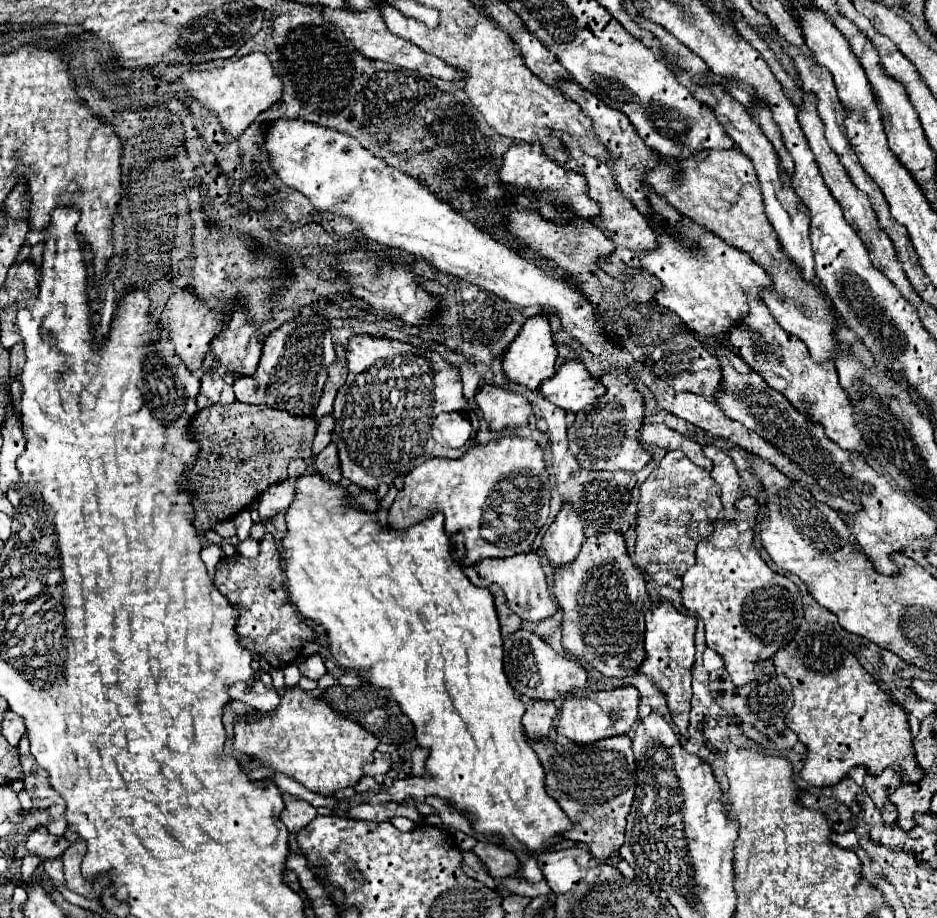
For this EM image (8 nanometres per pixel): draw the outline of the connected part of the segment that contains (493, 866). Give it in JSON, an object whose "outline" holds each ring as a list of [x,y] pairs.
{"outline":[[[478,841],[476,847],[472,849],[480,861],[488,867],[488,873],[498,879],[498,877],[514,877],[518,871],[518,859],[512,851],[504,851],[504,847],[488,841]]]}

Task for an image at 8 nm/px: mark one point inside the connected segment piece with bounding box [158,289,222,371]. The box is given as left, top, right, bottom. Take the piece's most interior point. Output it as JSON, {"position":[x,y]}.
{"position":[190,326]}

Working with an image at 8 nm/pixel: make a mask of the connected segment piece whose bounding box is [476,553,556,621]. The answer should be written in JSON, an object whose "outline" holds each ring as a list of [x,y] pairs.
{"outline":[[[520,553],[508,559],[484,559],[476,565],[476,571],[482,579],[494,581],[502,587],[508,599],[508,607],[524,621],[542,621],[556,613],[556,603],[548,595],[546,575],[540,567],[540,559],[536,553]]]}

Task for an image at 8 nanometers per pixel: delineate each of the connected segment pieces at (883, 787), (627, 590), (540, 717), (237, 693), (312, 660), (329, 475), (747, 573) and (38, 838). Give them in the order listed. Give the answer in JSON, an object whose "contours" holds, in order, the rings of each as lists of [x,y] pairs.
{"contours":[[[[892,767],[892,769],[882,771],[878,777],[874,777],[874,775],[866,775],[866,779],[864,779],[866,793],[868,793],[870,799],[874,801],[874,805],[876,805],[876,809],[880,811],[884,823],[894,823],[896,817],[898,817],[896,807],[888,801],[890,793],[896,791],[896,787],[902,783],[900,777],[898,777],[896,773],[898,773],[898,769]]],[[[608,531],[600,537],[588,537],[578,553],[576,561],[568,567],[554,571],[554,595],[564,611],[562,619],[562,645],[566,653],[578,661],[586,661],[604,677],[630,677],[638,671],[640,663],[646,659],[644,651],[644,603],[648,601],[648,591],[642,573],[632,565],[624,537]]],[[[522,697],[522,703],[526,705],[526,713],[522,717],[526,735],[530,739],[544,741],[550,733],[550,727],[554,725],[554,719],[558,717],[556,705],[552,701],[540,701],[540,699],[528,699],[528,697]]],[[[260,679],[254,681],[252,689],[246,689],[246,683],[236,683],[230,689],[230,695],[232,695],[232,699],[244,701],[246,705],[256,707],[264,713],[270,713],[280,705],[280,695],[274,689],[266,689]]],[[[310,655],[304,659],[304,663],[298,663],[298,669],[304,677],[308,679],[320,679],[324,673],[326,673],[326,667],[324,667],[324,661],[320,655]]],[[[332,443],[320,455],[312,457],[312,467],[314,467],[314,471],[320,477],[330,479],[334,483],[338,483],[342,479],[342,475],[340,475],[340,463],[338,463],[338,453],[336,453],[336,447]]],[[[754,497],[736,501],[738,515],[732,521],[718,519],[710,537],[696,547],[696,563],[682,577],[682,603],[690,615],[700,615],[706,625],[706,645],[724,659],[732,683],[746,685],[760,673],[758,663],[790,643],[802,623],[802,597],[784,575],[774,573],[754,549],[754,521],[758,503]]],[[[38,827],[34,829],[24,847],[30,855],[36,855],[40,859],[52,859],[52,857],[60,857],[62,851],[68,847],[70,843],[66,841],[66,837],[56,837],[56,835],[50,835],[44,827]]]]}

